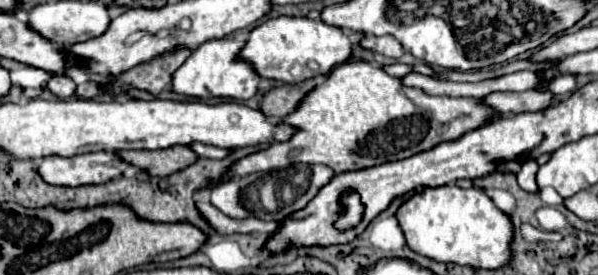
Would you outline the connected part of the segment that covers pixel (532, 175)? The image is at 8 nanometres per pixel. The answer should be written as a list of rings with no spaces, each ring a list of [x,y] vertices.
[[[526,160],[518,172],[518,184],[526,192],[538,192],[536,184],[536,172],[538,172],[538,162],[536,160]]]

